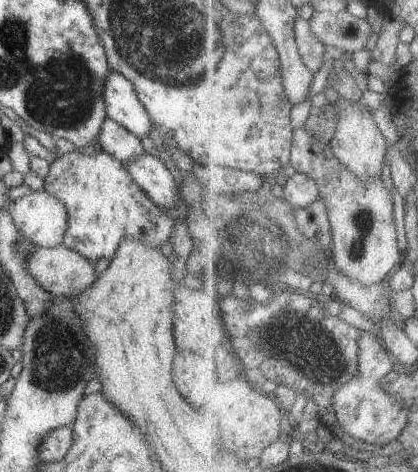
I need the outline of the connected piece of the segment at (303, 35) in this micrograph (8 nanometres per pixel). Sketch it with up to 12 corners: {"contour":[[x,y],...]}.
{"contour":[[296,20],[297,44],[309,70],[328,65],[326,44],[310,20]]}

